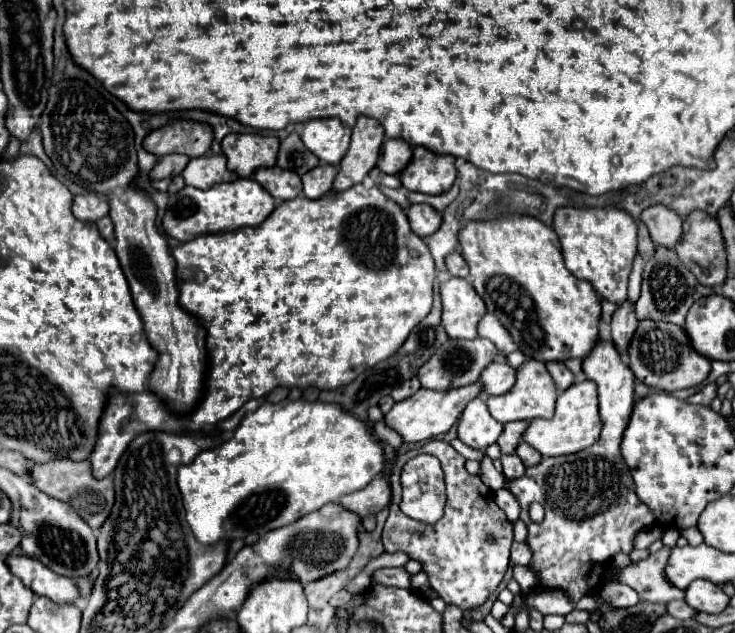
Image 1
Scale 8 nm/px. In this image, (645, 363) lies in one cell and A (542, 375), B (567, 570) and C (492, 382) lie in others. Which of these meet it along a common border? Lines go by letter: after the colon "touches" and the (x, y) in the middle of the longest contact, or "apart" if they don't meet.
A: apart
B: touches (630, 368)
C: apart

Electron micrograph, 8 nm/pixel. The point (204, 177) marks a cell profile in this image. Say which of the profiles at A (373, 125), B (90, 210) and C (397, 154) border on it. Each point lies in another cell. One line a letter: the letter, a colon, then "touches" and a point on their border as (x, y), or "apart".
A: apart
B: apart
C: apart

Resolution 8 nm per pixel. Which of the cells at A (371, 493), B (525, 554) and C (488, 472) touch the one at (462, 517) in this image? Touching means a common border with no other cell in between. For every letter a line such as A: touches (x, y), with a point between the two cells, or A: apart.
A: touches (390, 492)
B: touches (510, 551)
C: touches (485, 484)

